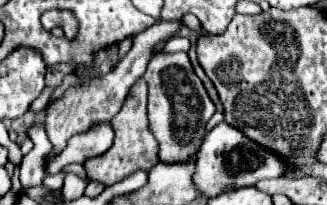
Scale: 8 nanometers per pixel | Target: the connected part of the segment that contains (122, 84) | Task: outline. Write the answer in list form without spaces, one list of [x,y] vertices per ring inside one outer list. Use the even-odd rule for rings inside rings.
[[[157,19],[155,25],[151,25],[149,29],[141,31],[135,35],[135,41],[133,41],[133,47],[131,51],[125,55],[125,59],[119,61],[119,65],[109,71],[107,75],[101,75],[101,77],[95,77],[91,79],[89,83],[81,83],[79,89],[69,89],[65,93],[63,99],[55,101],[51,107],[47,107],[47,119],[45,119],[45,131],[53,143],[53,149],[59,153],[67,139],[73,137],[75,133],[81,133],[81,131],[87,131],[89,125],[97,123],[97,121],[111,121],[119,109],[123,107],[123,101],[131,89],[131,85],[145,73],[147,69],[147,63],[155,51],[155,45],[159,41],[165,41],[173,35],[177,35],[181,29],[181,21],[165,21],[165,19]]]

